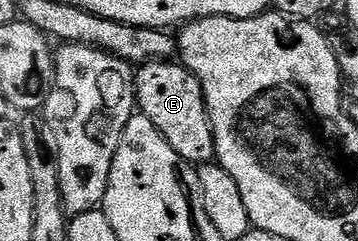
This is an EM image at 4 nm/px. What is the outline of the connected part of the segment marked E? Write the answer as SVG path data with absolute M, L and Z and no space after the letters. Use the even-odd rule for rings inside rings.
M152 61L142 64L135 72L135 101L142 115L149 117L149 121L157 125L161 137L165 137L165 141L173 145L173 153L180 155L186 163L202 165L215 159L215 142L209 125L201 81L197 81L192 71L175 61Z

